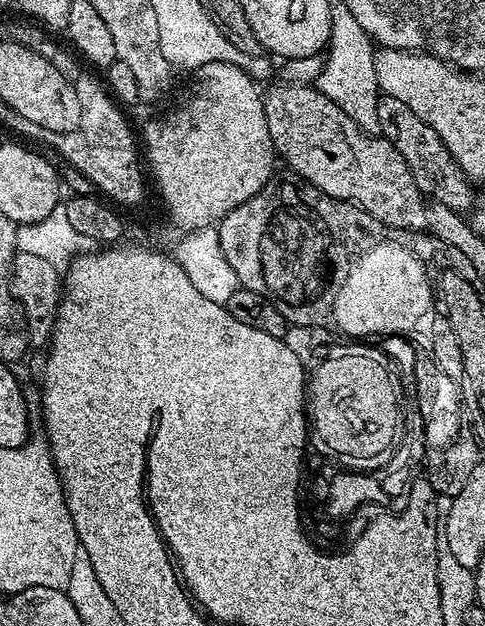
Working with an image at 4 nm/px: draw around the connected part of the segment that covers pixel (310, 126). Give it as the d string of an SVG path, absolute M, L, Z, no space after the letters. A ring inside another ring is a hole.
M276 84L270 90L264 91L265 115L267 116L267 132L273 141L274 151L285 157L292 173L302 182L309 182L315 189L327 196L338 198L344 202L354 202L363 212L375 216L384 226L394 226L399 229L424 231L429 225L427 199L415 184L415 176L411 176L411 168L399 156L399 148L385 138L373 132L360 130L339 108L337 102L332 102L323 96L316 85L291 86Z

